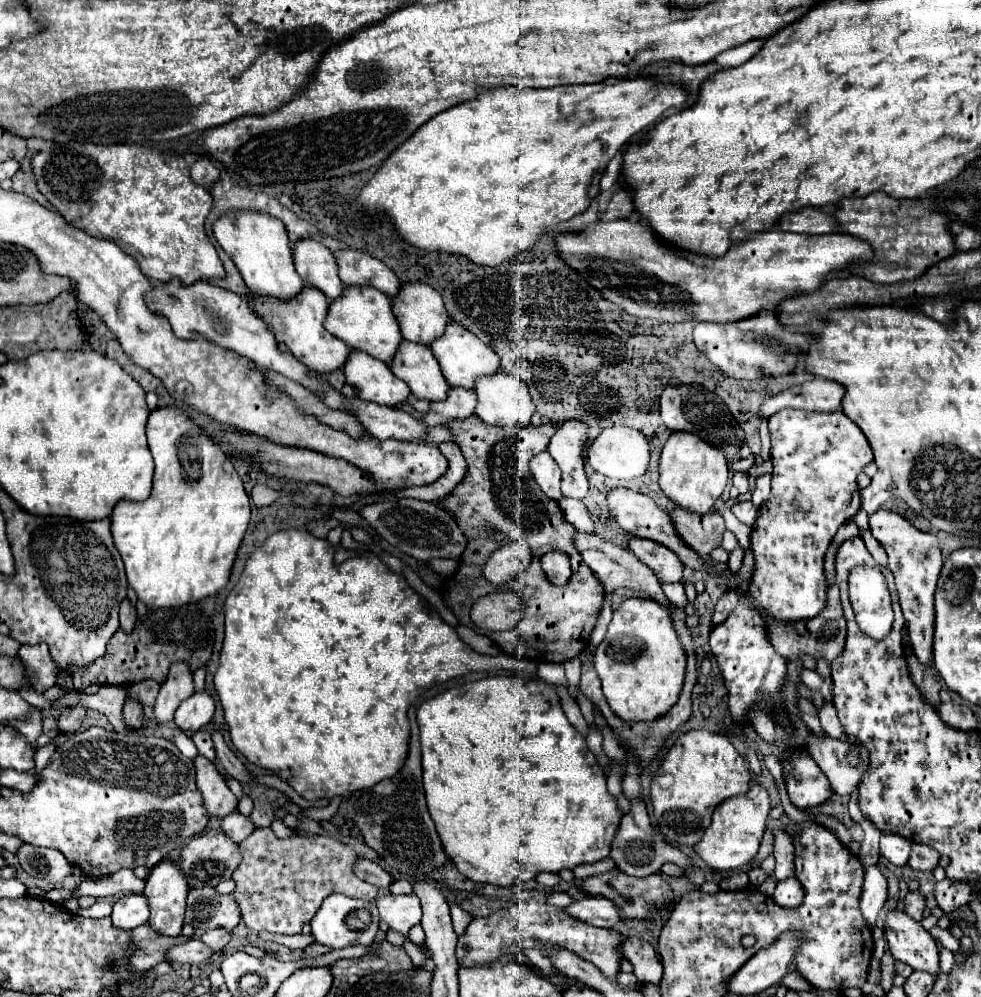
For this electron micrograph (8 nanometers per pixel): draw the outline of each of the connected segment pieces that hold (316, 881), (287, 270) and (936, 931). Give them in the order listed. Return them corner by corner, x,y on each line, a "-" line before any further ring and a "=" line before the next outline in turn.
256,828
244,842
240,842
240,854
242,854
242,860
232,874
232,880
236,882
232,896
242,912
242,922
254,932
268,930
276,934
300,934
302,926
314,918
314,914
318,912
326,896
340,892
350,898
374,900
378,894
376,886
360,880
354,874
352,866
358,860
358,854
354,852
354,848
328,836
316,836
316,834
298,836
298,832
294,832
290,838
278,838
272,832
272,828
=
228,212
228,216
216,220
214,236
240,270
252,296
292,300
302,292
304,282
294,272
292,244
280,220
272,220
272,216
260,216
258,212
=
932,928
930,930
930,934
934,936
934,938
938,938
948,950
952,950
954,954
960,950
960,942
950,934
950,930
940,930
940,928

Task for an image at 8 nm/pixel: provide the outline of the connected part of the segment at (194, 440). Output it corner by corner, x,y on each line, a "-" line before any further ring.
156,408
150,412
146,436
156,464
154,488
150,498
144,502
122,500
116,504
110,516
112,540
124,560
128,584
134,588
138,600
150,610
180,608
206,600
228,584
236,552
248,528
250,500
228,454
218,444
212,444
212,440
204,436
204,430
198,428
182,410

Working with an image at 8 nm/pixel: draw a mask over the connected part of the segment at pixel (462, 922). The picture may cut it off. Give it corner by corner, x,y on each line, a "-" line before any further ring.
450,896
448,900
450,900
450,914
452,914
454,930
456,930
456,934
462,934
464,928
466,928
466,924
474,918
474,912
472,912
472,910
464,910
464,908
460,908
456,902
452,902
452,900
454,900
452,896

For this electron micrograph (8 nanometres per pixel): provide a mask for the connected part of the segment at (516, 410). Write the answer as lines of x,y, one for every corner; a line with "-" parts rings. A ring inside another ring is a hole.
500,372
496,376
488,376
488,378
480,378
476,380
476,394
478,394
478,408
476,408
476,416
488,424
488,426
508,426
508,428
528,428
532,426
532,416
536,412
536,406
528,394
528,386
506,372

